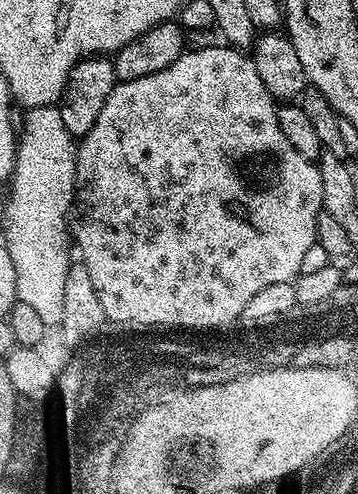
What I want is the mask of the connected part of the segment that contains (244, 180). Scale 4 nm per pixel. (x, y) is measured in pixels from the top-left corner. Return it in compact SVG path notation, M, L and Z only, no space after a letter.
M206 45L206 46L205 46L205 47L203 47L203 48L201 48L201 49L197 49L197 50L196 50L196 51L191 51L191 50L188 50L188 49L187 49L187 50L184 50L184 52L183 52L183 55L182 55L182 56L181 56L181 58L180 58L180 59L178 59L178 60L177 60L177 61L173 61L173 65L169 65L169 69L161 69L161 73L149 73L149 77L137 77L137 81L125 81L125 82L124 82L124 83L121 83L121 82L116 82L116 85L115 85L115 88L114 88L114 89L113 89L113 93L109 93L109 98L107 98L107 99L106 99L106 101L105 101L105 105L104 105L104 107L103 107L103 108L102 108L102 109L101 109L101 113L100 113L100 115L98 115L98 116L97 116L97 121L96 121L96 123L95 123L95 124L94 124L94 125L93 125L93 129L89 129L89 133L88 133L88 134L87 134L87 135L84 135L84 136L82 136L82 138L80 138L80 139L79 139L79 140L78 140L78 143L77 143L77 150L76 150L76 153L75 153L75 201L74 201L74 204L73 204L73 210L72 210L72 211L71 211L71 212L70 212L70 215L69 215L69 235L70 235L70 238L71 238L71 239L72 239L72 240L73 240L73 243L74 243L74 246L75 246L75 247L76 247L76 248L77 248L77 251L78 251L78 247L77 247L77 246L79 246L79 251L80 251L80 253L81 253L81 254L83 254L83 255L80 255L80 256L81 256L81 262L82 262L82 263L84 263L84 265L86 265L86 267L87 267L87 268L88 268L88 269L89 269L89 278L90 278L90 279L92 279L92 281L93 281L93 289L97 289L97 301L101 301L101 309L102 309L102 310L103 310L103 318L104 318L104 320L107 320L107 321L110 321L110 322L111 322L111 319L112 319L112 321L113 321L113 322L115 322L115 323L120 323L120 325L121 325L121 326L123 326L123 327L215 327L215 328L211 328L211 329L227 329L227 326L229 326L229 325L230 325L230 323L232 323L232 324L234 324L234 323L235 323L235 322L236 322L236 320L238 320L238 318L239 318L239 314L240 314L240 313L241 313L241 309L245 309L245 304L246 304L246 303L248 303L248 301L249 301L249 300L251 300L251 299L252 299L252 298L253 298L253 297L254 297L254 296L255 296L255 295L256 295L256 293L257 293L257 292L258 292L258 291L259 291L259 290L260 290L260 289L266 289L266 287L268 287L268 285L277 285L277 284L278 284L278 283L289 283L289 282L292 282L292 280L294 280L294 279L295 279L295 278L296 278L296 276L298 276L298 275L299 275L299 270L300 270L300 269L301 269L301 261L302 261L302 260L303 260L303 259L304 259L304 257L305 257L305 252L306 252L306 251L307 251L307 250L308 250L308 249L309 249L309 245L313 245L313 244L314 244L314 243L316 243L316 242L315 242L315 234L316 234L316 233L317 233L317 217L318 217L318 216L319 216L319 212L320 212L320 211L322 211L322 210L323 210L323 202L322 202L322 201L321 201L321 173L320 173L320 172L319 172L319 168L318 168L318 166L316 166L316 164L315 164L315 163L314 163L314 162L312 162L312 160L310 160L310 159L306 159L306 158L305 158L305 157L301 157L301 153L297 153L297 149L293 149L293 144L291 144L291 143L290 143L290 142L289 142L289 140L288 140L288 139L286 139L286 137L285 137L285 133L281 133L281 125L280 125L280 124L279 124L279 122L278 122L278 121L277 121L277 102L276 102L276 99L274 99L274 97L272 97L272 96L271 96L271 95L270 95L270 93L269 93L269 91L268 91L268 89L267 89L267 88L266 88L266 87L265 87L265 84L264 84L264 82L263 82L263 81L261 81L261 76L260 76L260 74L259 74L259 73L257 73L257 69L256 69L256 68L255 68L255 60L254 60L254 59L253 59L253 58L252 58L252 56L251 56L251 55L250 55L250 54L247 54L247 53L244 53L244 52L243 52L243 51L242 51L242 50L240 50L240 48L238 48L238 47L232 47L232 46L230 46L230 45L222 45L222 46L223 46L223 47L219 47L219 46L220 46L220 45Z

